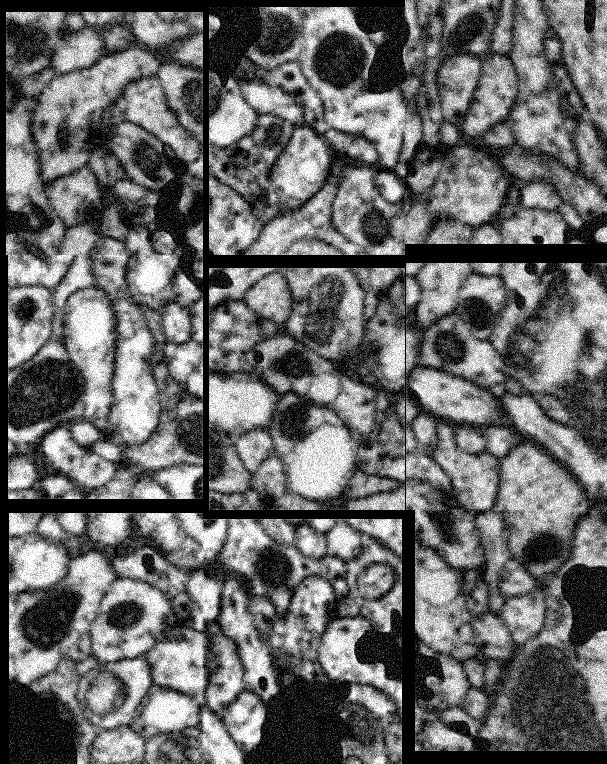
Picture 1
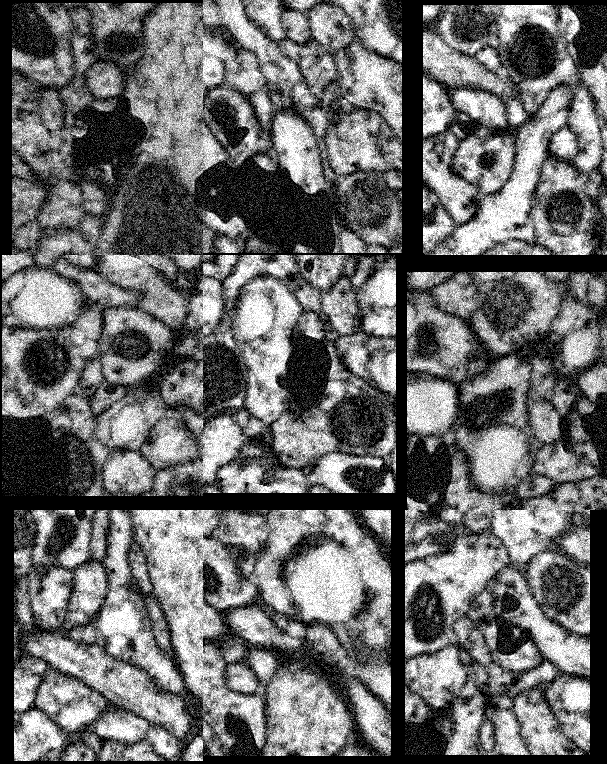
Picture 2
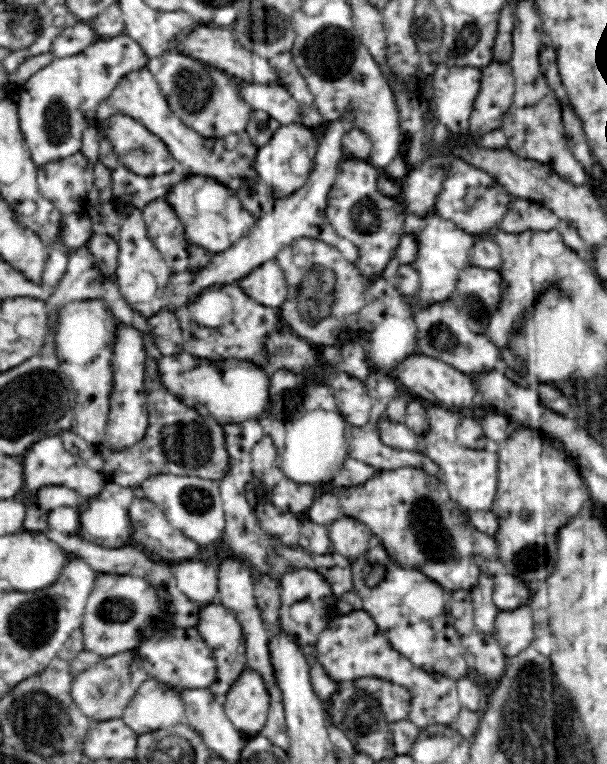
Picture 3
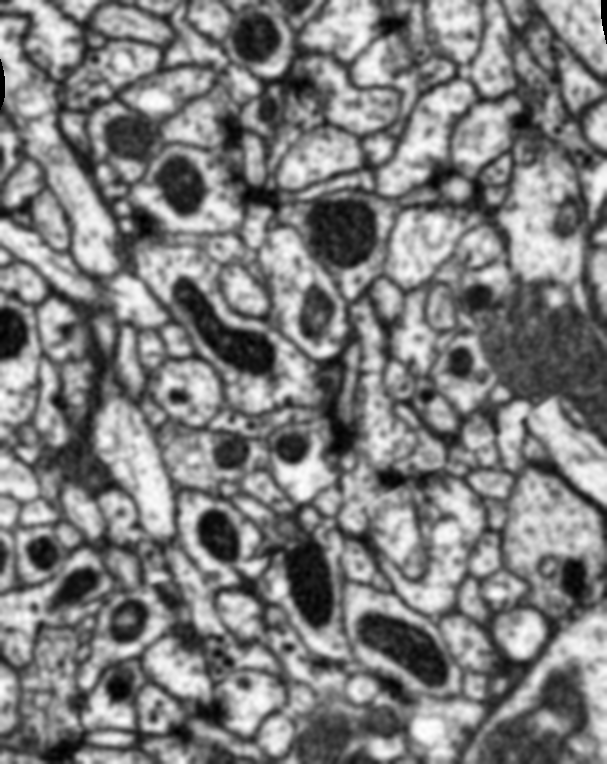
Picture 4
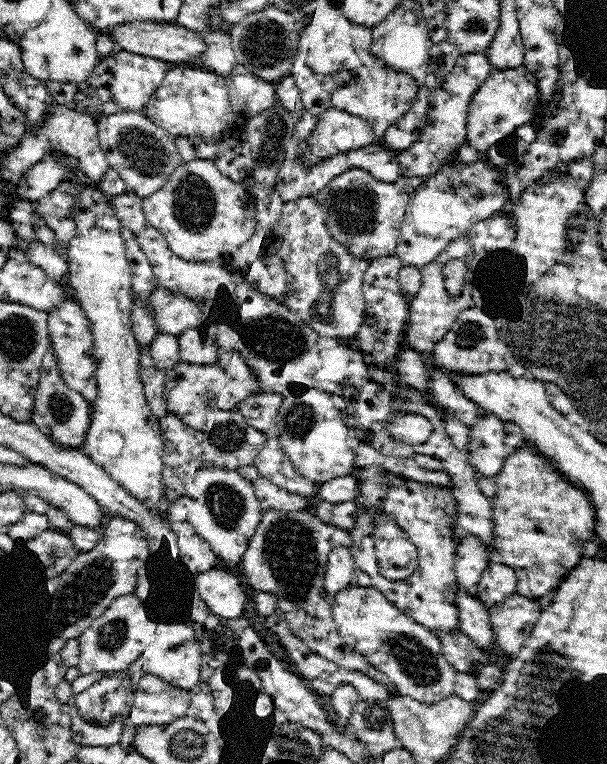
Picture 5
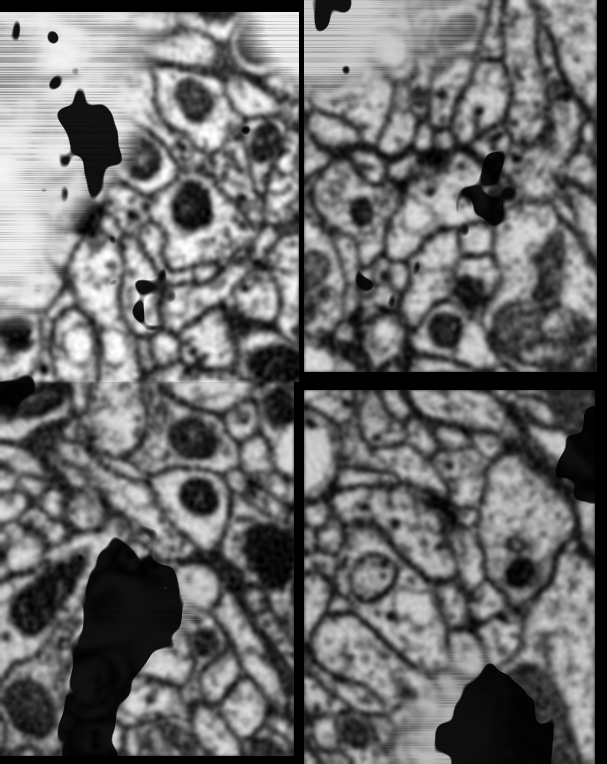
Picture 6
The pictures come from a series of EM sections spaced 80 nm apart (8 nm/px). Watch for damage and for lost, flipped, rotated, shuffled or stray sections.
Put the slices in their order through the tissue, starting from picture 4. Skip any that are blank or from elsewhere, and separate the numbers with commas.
4, 5, 6, 1, 3, 2

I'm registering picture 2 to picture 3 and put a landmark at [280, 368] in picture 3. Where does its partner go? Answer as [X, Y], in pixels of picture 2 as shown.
[469, 381]

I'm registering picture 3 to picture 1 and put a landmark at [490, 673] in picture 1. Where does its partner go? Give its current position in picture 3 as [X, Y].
[480, 687]

